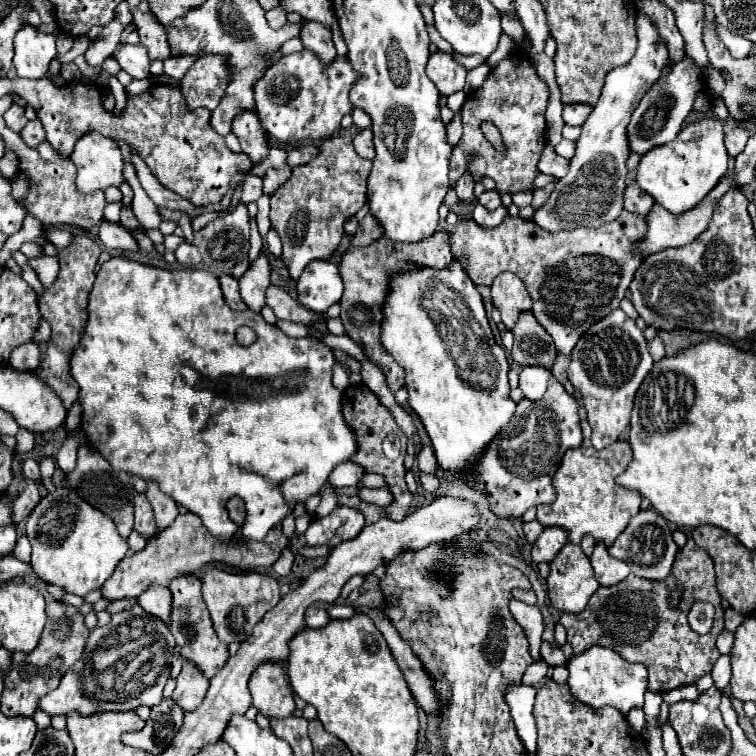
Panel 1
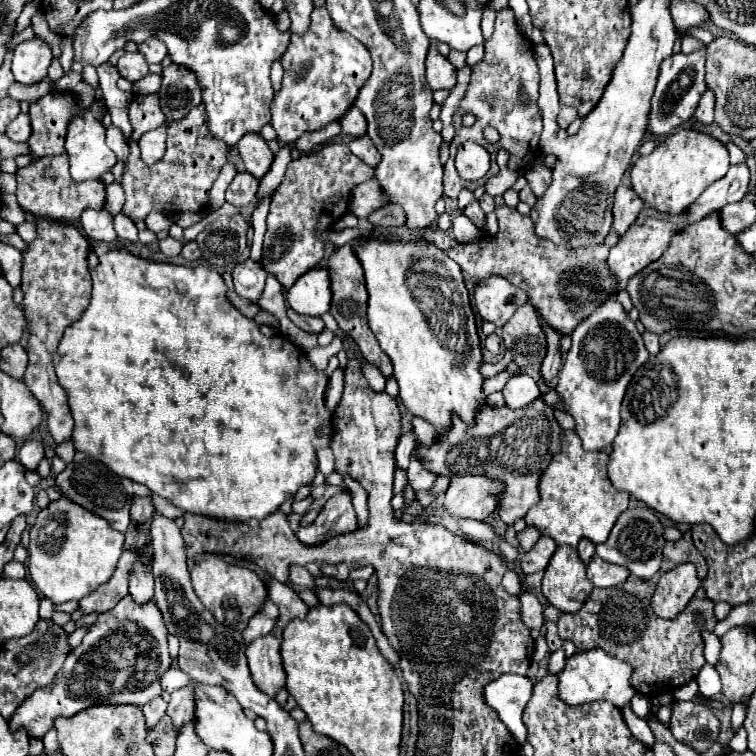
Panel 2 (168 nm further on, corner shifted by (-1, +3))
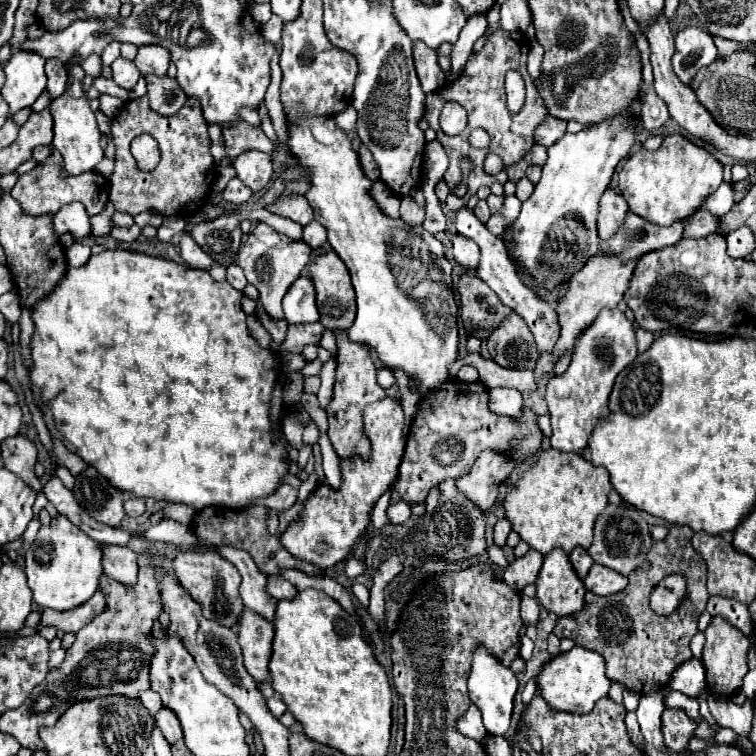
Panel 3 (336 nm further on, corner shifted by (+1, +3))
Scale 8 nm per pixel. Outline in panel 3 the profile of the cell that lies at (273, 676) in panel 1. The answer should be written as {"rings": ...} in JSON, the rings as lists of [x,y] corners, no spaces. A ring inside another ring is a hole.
{"rings":[[[244,610],[238,624],[238,642],[244,656],[244,668],[256,682],[264,682],[270,678],[268,660],[272,654],[274,638],[272,622],[262,620],[262,616],[256,612]]]}

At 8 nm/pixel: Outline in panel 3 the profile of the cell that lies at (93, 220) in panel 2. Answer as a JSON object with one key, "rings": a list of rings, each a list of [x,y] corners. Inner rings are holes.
{"rings":[[[78,202],[66,204],[56,214],[52,214],[52,228],[58,236],[70,234],[74,240],[90,236],[90,216]]]}

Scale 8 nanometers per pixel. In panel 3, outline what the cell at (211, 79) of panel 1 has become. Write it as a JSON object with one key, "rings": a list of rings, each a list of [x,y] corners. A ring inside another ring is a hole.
{"rings":[[[144,76],[144,80],[146,80],[146,88],[148,88],[146,94],[150,100],[150,108],[154,112],[158,112],[160,116],[176,114],[182,108],[182,104],[188,100],[188,96],[178,86],[176,78]]]}

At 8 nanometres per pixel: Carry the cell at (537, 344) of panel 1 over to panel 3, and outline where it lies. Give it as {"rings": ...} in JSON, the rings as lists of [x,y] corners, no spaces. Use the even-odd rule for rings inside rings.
{"rings":[[[518,314],[506,316],[490,334],[488,352],[498,366],[512,370],[534,370],[538,360],[532,332]]]}

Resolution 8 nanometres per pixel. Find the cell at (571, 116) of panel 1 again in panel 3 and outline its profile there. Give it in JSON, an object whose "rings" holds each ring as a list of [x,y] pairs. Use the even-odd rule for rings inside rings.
{"rings":[[[546,116],[546,120],[534,130],[534,142],[548,148],[550,144],[556,144],[564,134],[566,134],[566,122]]]}

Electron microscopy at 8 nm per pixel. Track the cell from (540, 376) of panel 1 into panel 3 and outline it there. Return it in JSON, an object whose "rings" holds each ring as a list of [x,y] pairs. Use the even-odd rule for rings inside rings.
{"rings":[[[492,388],[488,390],[488,406],[494,414],[504,414],[512,418],[522,416],[522,394],[514,388]]]}

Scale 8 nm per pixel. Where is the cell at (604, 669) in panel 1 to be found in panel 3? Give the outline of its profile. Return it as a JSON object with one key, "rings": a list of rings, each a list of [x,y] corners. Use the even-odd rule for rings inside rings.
{"rings":[[[574,646],[570,652],[562,652],[556,658],[542,664],[542,668],[536,676],[536,684],[538,684],[536,692],[540,696],[544,696],[546,704],[554,710],[572,712],[572,714],[586,714],[594,708],[594,704],[600,698],[608,696],[610,680],[606,678],[604,668],[606,666],[604,666],[600,654],[596,654],[592,650],[584,650],[580,646]]]}

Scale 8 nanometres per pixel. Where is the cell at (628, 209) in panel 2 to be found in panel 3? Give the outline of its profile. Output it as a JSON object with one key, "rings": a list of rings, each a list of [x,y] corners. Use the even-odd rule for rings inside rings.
{"rings":[[[608,188],[602,194],[598,208],[598,238],[602,242],[608,240],[624,224],[626,212],[628,212],[626,200],[620,194],[616,194],[612,188]]]}

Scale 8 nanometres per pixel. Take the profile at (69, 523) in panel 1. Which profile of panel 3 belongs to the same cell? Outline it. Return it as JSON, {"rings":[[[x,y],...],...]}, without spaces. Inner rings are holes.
{"rings":[[[56,516],[50,526],[40,528],[24,556],[24,566],[34,602],[40,608],[64,612],[84,604],[98,590],[98,578],[102,574],[102,544],[88,538],[80,528],[66,520],[66,516]]]}

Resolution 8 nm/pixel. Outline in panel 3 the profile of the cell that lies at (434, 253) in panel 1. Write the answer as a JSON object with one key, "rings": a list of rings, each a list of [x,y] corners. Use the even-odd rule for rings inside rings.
{"rings":[[[334,252],[320,254],[310,266],[308,266],[308,276],[316,288],[316,306],[320,312],[320,324],[332,332],[336,330],[348,330],[354,322],[356,316],[356,300],[354,300],[354,288],[350,282],[348,268],[342,264]]]}

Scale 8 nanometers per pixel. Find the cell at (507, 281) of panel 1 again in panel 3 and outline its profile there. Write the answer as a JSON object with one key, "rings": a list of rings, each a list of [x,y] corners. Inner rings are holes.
{"rings":[[[462,274],[456,290],[460,296],[460,320],[466,332],[480,340],[486,340],[512,312],[476,274]]]}

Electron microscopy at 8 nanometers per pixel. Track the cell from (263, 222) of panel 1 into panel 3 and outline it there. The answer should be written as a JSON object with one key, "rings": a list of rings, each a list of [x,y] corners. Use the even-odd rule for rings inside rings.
{"rings":[[[228,266],[226,268],[226,282],[232,286],[232,288],[236,288],[236,290],[244,290],[244,286],[246,286],[246,278],[244,278],[244,272],[242,272],[242,268],[238,268],[238,266]]]}

